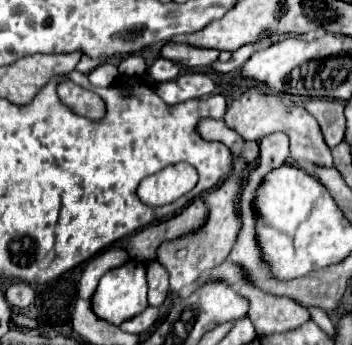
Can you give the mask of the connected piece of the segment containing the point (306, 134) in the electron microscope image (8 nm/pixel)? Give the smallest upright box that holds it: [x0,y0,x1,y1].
[225,84,331,166]

